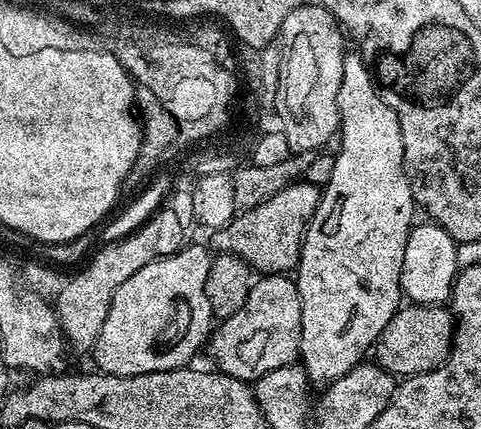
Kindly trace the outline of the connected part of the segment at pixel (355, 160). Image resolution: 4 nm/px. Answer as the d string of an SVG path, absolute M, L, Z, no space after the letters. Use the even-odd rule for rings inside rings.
M359 53L344 55L342 88L338 88L340 151L334 154L334 172L322 188L320 203L314 212L304 240L300 243L300 260L294 271L294 281L300 297L299 361L309 383L323 388L346 376L365 361L364 354L375 347L378 336L402 305L400 277L402 256L406 256L406 240L412 231L418 207L404 171L404 145L398 116L380 95L380 87Z

